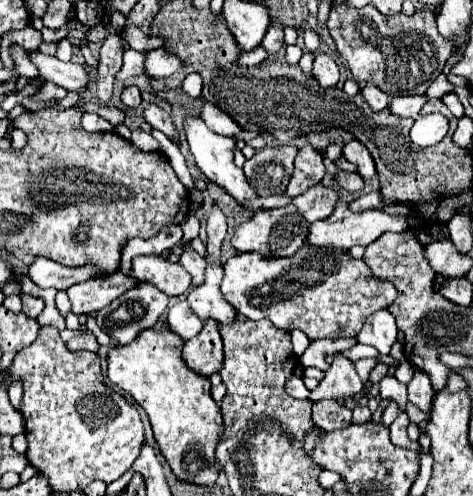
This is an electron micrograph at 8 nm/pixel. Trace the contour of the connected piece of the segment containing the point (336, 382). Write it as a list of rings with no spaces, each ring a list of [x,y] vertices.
[[[335,353],[329,371],[325,373],[319,387],[311,391],[309,399],[311,401],[335,399],[335,401],[343,401],[349,409],[353,409],[355,401],[351,401],[351,397],[357,395],[361,389],[363,389],[363,383],[355,371],[353,361],[341,353]]]

